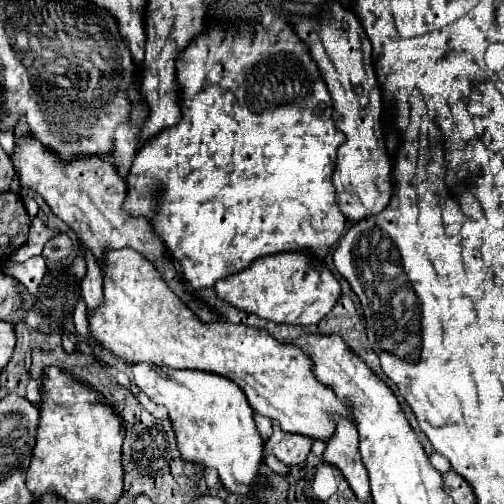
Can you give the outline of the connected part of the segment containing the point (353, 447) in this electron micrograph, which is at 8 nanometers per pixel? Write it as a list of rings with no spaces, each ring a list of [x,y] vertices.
[[[333,416],[333,422],[335,422],[335,434],[333,438],[329,438],[329,442],[325,442],[323,460],[341,470],[341,474],[347,478],[349,486],[353,488],[359,500],[369,500],[371,498],[367,484],[369,478],[359,454],[357,430],[349,420],[341,416]]]

